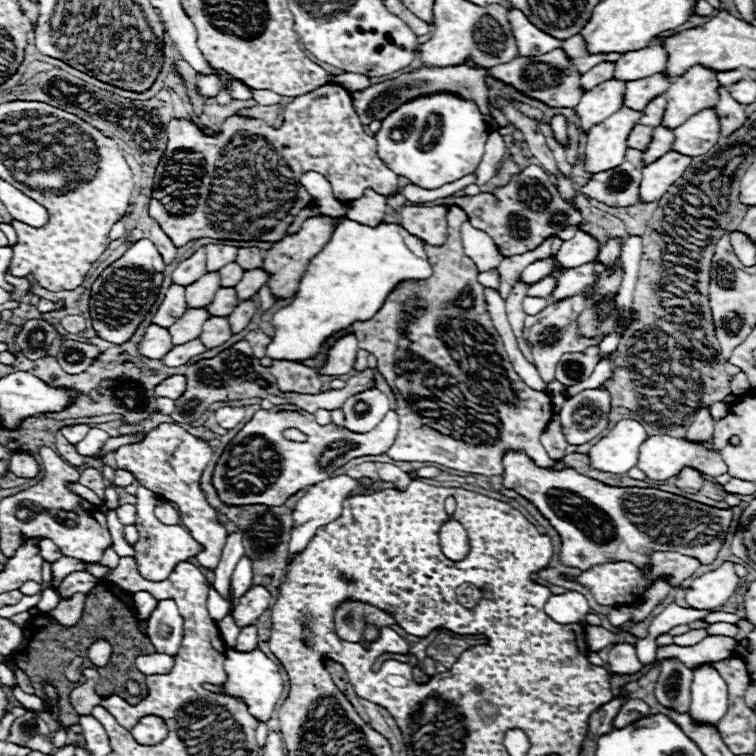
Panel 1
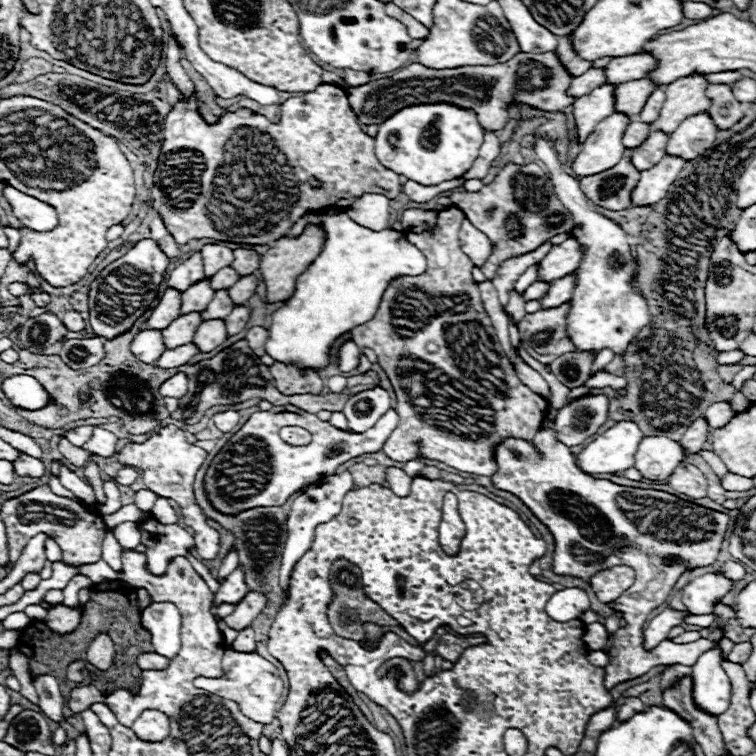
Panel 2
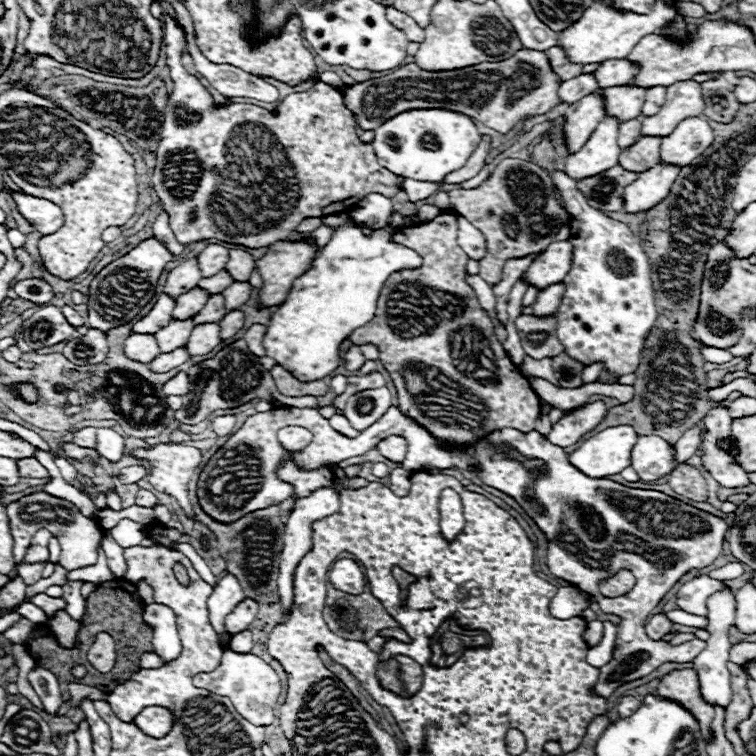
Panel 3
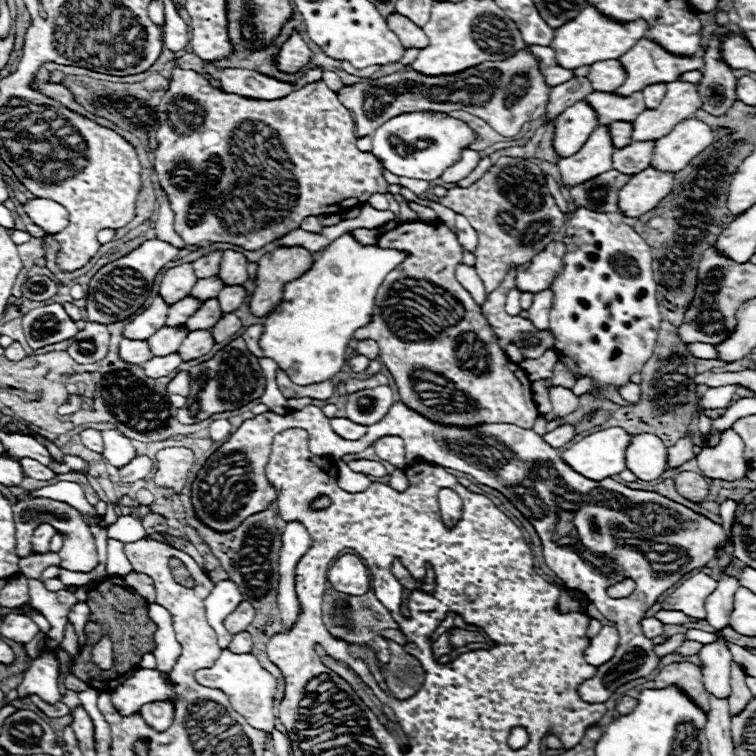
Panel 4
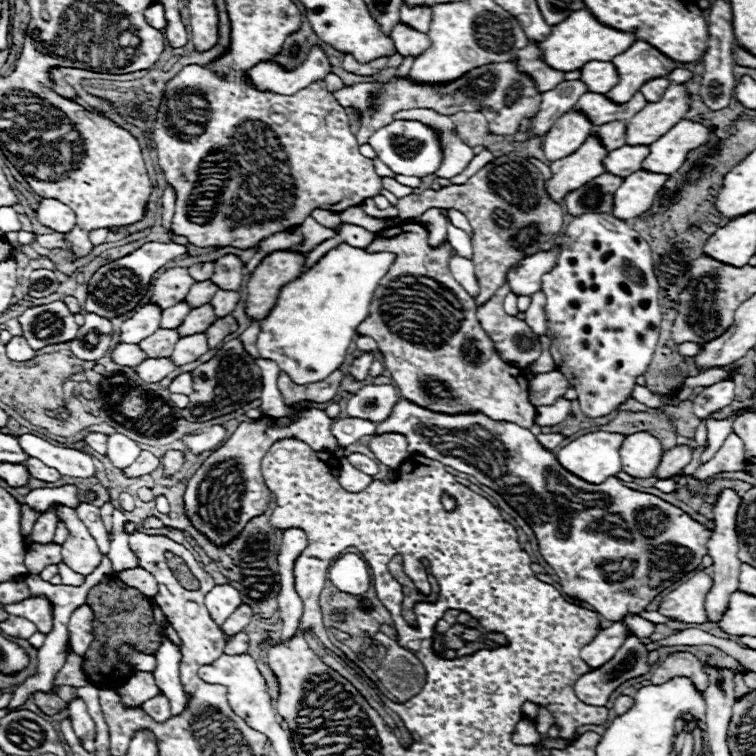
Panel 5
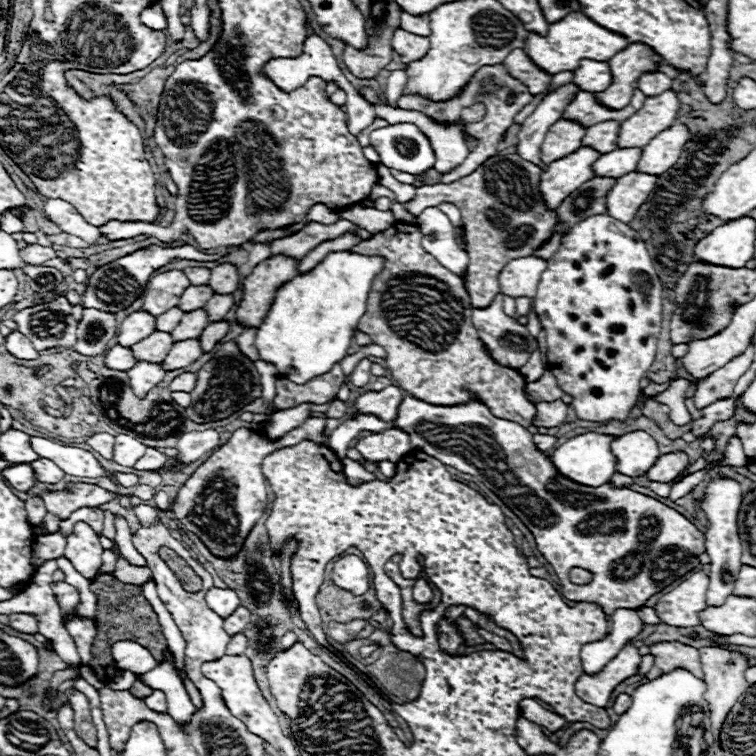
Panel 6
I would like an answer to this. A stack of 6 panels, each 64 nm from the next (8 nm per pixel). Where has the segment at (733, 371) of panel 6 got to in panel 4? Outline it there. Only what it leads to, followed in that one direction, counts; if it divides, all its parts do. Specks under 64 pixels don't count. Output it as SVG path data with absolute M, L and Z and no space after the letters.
M720 386L720 388L708 388L704 392L704 396L700 398L702 400L702 406L704 408L724 408L732 402L732 394L736 392L738 386Z

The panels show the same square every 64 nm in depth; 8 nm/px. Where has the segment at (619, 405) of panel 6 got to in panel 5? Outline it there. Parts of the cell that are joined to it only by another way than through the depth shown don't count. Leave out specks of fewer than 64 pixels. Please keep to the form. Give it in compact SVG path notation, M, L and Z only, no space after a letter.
M582 214L574 218L564 232L566 242L560 244L558 264L542 278L550 352L556 368L578 390L582 412L590 418L598 418L610 414L618 404L630 398L636 376L644 374L652 360L662 322L658 304L660 288L654 276L648 242L624 220L618 220L612 214Z

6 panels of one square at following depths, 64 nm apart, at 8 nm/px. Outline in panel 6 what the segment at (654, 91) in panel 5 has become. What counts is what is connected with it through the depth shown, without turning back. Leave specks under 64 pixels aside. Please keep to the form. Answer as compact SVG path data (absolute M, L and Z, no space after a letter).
M650 72L650 74L642 74L642 78L638 80L638 88L646 96L658 96L672 88L672 80L662 72Z

